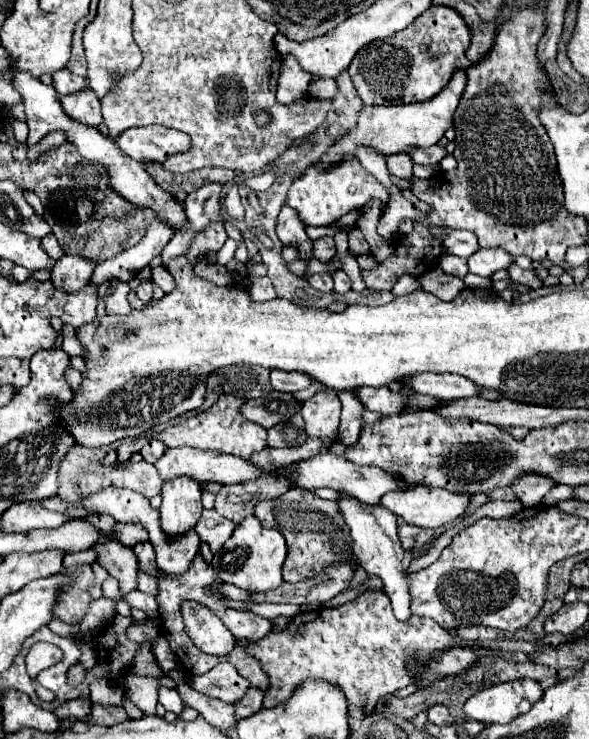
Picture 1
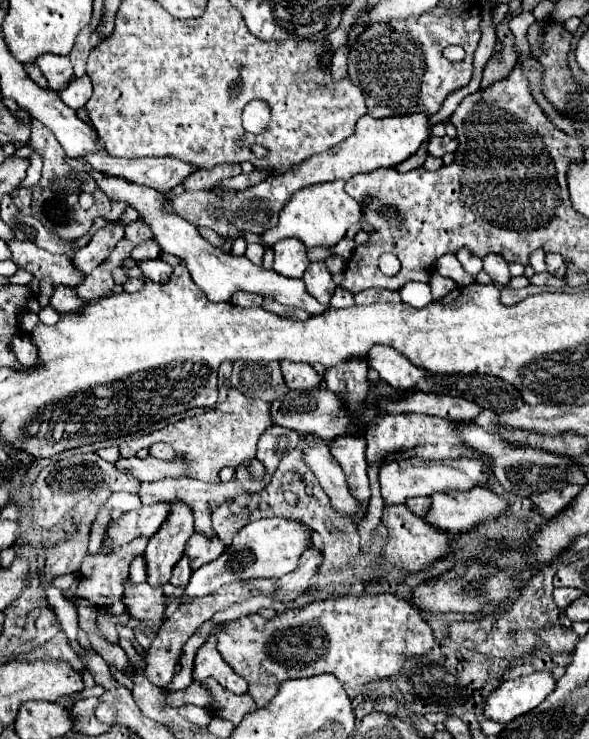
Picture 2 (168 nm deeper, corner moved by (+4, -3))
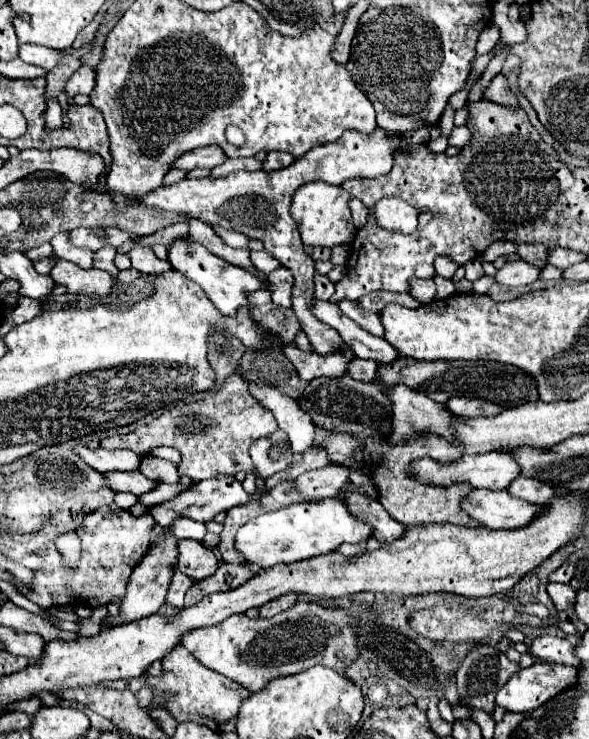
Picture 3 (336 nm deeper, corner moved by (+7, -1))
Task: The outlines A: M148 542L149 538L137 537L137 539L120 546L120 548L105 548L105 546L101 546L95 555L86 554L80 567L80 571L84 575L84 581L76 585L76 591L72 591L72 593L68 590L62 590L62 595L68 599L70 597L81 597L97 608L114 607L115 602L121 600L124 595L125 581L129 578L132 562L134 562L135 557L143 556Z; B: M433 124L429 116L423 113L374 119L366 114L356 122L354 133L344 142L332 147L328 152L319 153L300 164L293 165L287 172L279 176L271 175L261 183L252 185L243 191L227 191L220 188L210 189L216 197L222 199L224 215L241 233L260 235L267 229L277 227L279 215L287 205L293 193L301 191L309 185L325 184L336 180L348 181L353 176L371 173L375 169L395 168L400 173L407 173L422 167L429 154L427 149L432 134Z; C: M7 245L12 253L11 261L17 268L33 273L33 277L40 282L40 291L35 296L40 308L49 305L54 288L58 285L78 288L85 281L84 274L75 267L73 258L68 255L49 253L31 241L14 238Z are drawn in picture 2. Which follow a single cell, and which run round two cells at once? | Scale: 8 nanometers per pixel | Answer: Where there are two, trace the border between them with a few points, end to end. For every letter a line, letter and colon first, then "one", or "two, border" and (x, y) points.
A: one
B: two, border (430, 136), (422, 142), (416, 152), (395, 168)
C: one

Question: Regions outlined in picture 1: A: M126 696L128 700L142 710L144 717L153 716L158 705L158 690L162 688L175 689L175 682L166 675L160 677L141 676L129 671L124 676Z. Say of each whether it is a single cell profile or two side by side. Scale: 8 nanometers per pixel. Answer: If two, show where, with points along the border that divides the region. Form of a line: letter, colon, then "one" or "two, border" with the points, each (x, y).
A: one

